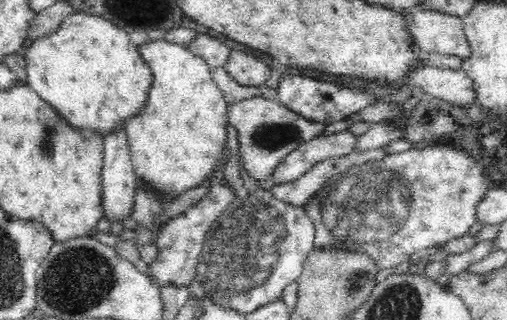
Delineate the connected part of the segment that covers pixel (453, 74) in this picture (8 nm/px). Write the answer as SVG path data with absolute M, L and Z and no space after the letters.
M422 64L410 70L410 82L424 92L437 96L458 106L476 102L476 91L472 79L462 68L452 69L442 66Z

